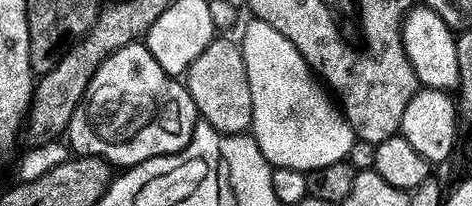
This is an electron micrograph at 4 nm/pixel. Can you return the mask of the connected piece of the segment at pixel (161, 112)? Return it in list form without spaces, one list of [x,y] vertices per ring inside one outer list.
[[[137,44],[114,52],[114,56],[98,68],[94,80],[90,80],[90,88],[86,88],[86,96],[82,96],[82,104],[78,104],[70,120],[66,142],[76,149],[75,153],[81,158],[101,158],[113,168],[131,168],[155,158],[180,154],[192,143],[194,132],[201,122],[187,85],[179,77],[168,75],[147,45]]]

